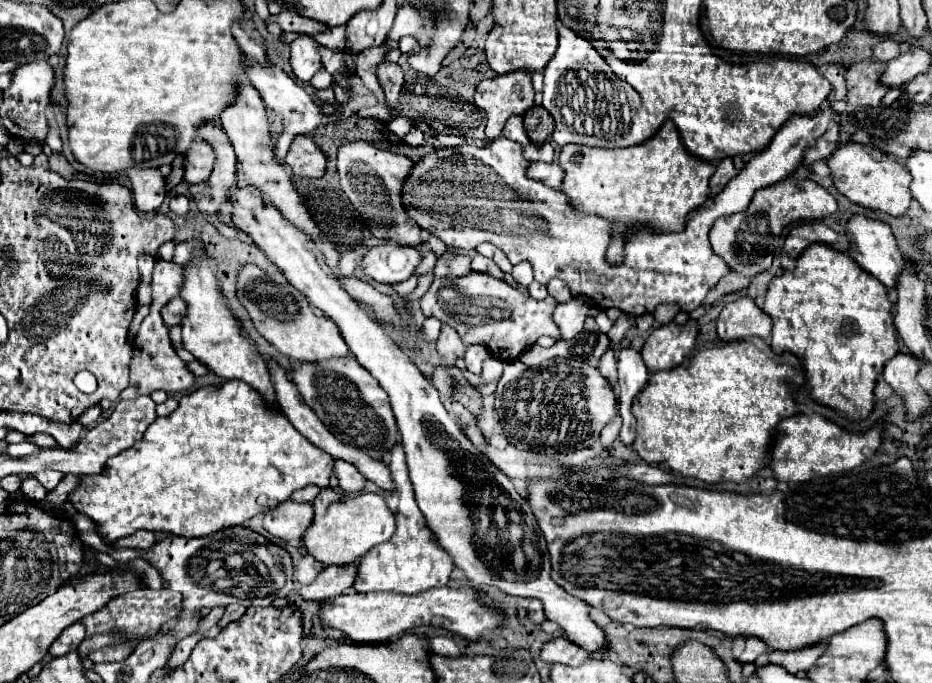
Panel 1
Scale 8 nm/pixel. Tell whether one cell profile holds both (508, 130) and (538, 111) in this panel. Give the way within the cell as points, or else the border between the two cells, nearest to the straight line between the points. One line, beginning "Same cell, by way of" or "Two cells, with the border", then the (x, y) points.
Two cells, with the border (523, 116), (523, 125), (526, 129), (526, 136), (530, 139), (530, 142), (532, 142), (532, 144)

